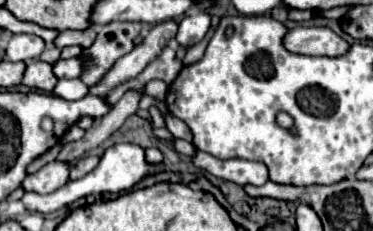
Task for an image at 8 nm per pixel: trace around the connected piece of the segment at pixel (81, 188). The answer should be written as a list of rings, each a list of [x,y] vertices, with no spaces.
[[[114,144],[110,146],[102,158],[100,158],[100,164],[90,172],[86,174],[84,178],[80,180],[74,180],[74,182],[68,182],[64,184],[60,190],[52,192],[52,194],[36,194],[36,192],[26,192],[22,196],[22,202],[26,204],[28,210],[34,210],[34,212],[42,212],[42,214],[50,214],[50,212],[56,212],[72,202],[76,202],[78,198],[86,198],[90,194],[102,194],[102,192],[112,192],[112,194],[118,194],[118,192],[124,192],[124,190],[130,190],[138,180],[142,180],[144,176],[152,174],[152,164],[148,164],[144,160],[144,150],[136,144]]]

